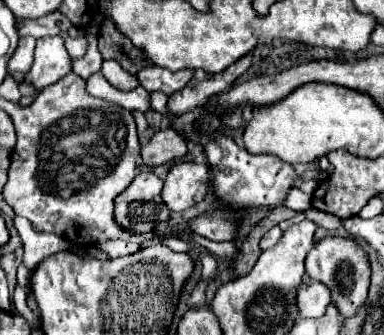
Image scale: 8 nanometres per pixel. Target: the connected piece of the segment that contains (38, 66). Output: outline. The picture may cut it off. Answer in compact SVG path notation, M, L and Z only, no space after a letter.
M61 36L39 38L35 48L35 62L29 74L25 76L25 84L31 84L35 86L35 90L41 90L41 86L49 86L69 72L71 58L63 46Z

